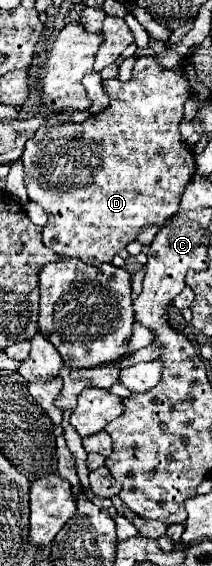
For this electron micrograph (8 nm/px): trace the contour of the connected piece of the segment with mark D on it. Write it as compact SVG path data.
M144 55L134 63L134 77L130 81L122 83L110 79L104 81L104 89L110 97L110 107L90 115L84 123L40 127L22 155L28 197L30 201L40 203L48 215L48 223L42 229L44 245L58 255L76 257L86 265L112 263L114 255L138 239L140 229L164 223L172 217L196 171L194 153L182 143L178 127L184 113L184 101L192 95L180 65L166 69L154 55Z

